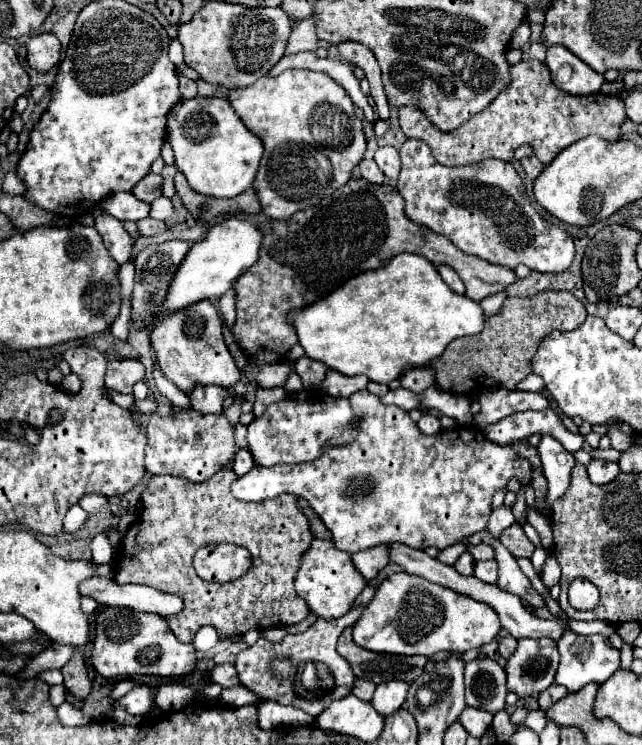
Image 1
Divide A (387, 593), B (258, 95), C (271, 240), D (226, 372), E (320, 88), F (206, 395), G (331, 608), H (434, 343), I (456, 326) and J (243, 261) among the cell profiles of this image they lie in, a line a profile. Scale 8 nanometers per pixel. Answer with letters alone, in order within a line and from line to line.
A
B E
C
D
F
G
H I
J

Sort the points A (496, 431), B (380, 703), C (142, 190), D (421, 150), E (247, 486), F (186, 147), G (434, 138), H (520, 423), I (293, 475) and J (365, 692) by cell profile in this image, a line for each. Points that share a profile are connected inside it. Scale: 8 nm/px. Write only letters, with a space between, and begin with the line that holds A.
A H
B
C
D
E I
F
G
J

